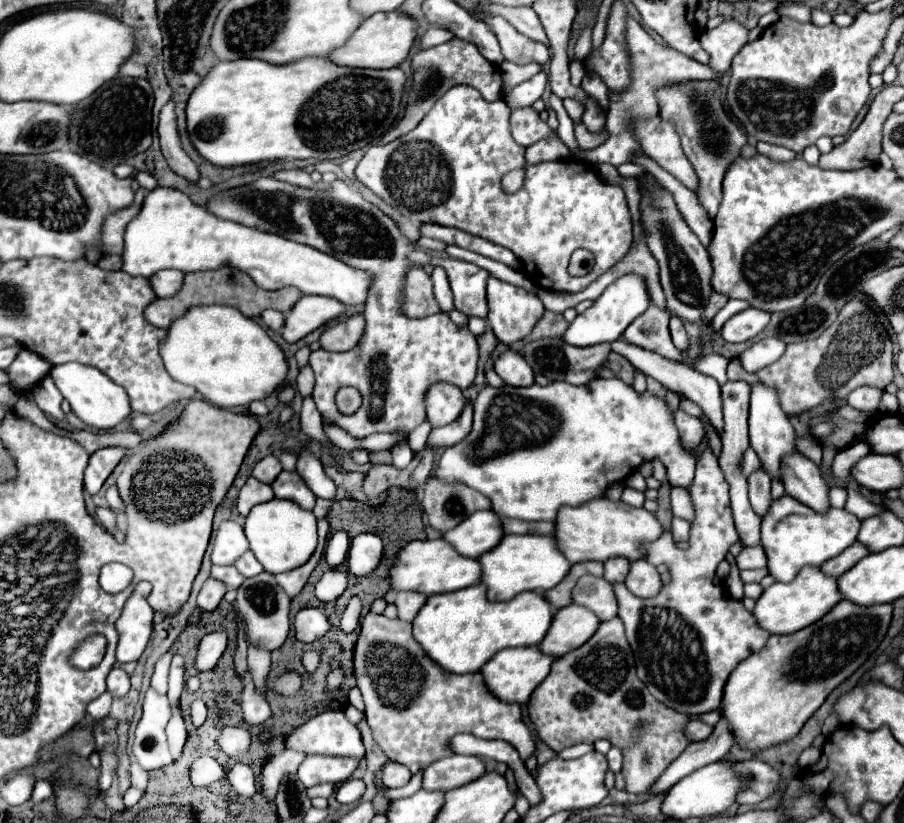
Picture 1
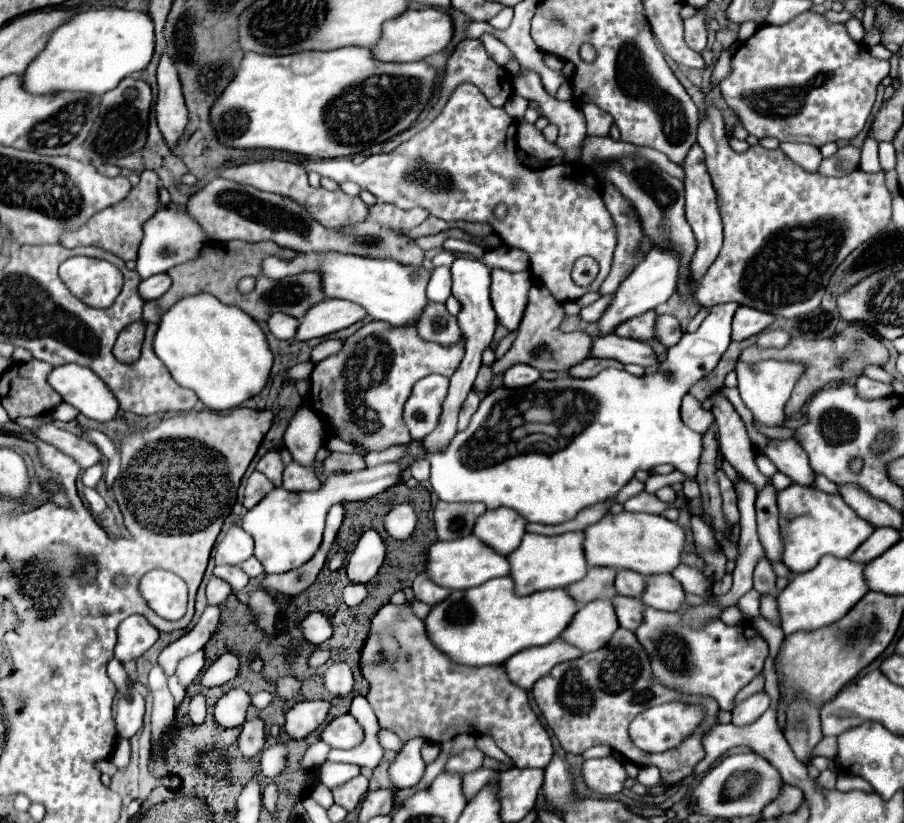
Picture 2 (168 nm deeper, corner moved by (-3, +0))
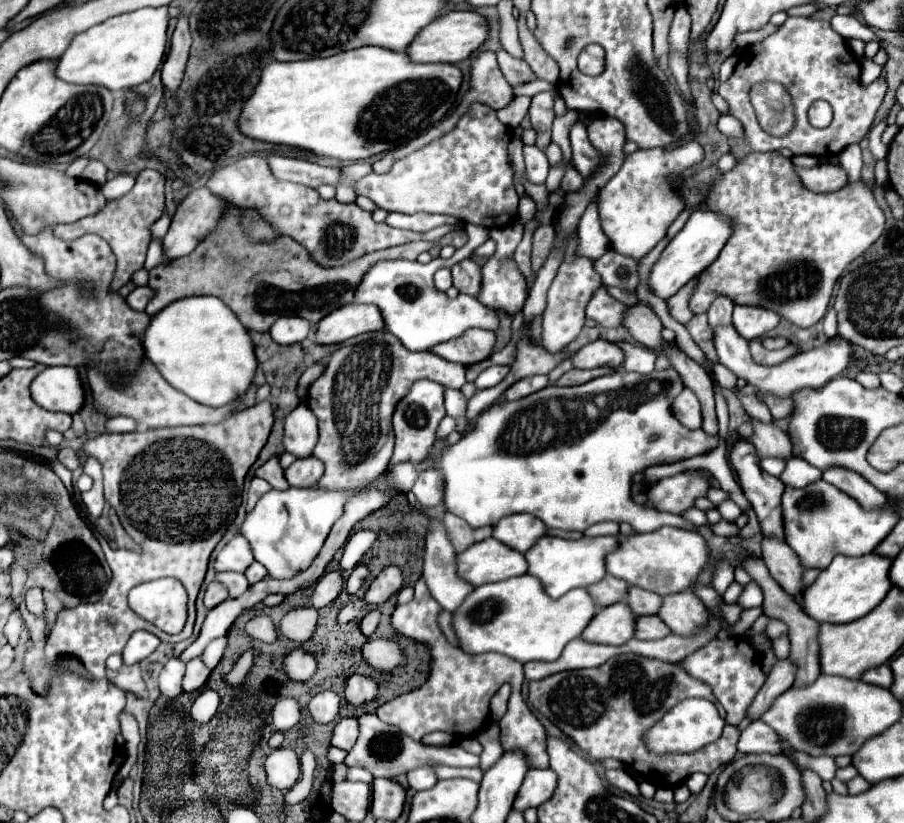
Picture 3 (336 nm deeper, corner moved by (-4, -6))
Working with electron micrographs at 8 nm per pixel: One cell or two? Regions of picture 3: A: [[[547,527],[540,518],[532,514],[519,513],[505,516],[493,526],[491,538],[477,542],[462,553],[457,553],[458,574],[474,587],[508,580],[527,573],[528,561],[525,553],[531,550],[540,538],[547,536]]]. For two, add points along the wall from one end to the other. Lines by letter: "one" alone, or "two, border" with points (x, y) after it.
A: two, border (492, 537), (508, 545), (524, 553)

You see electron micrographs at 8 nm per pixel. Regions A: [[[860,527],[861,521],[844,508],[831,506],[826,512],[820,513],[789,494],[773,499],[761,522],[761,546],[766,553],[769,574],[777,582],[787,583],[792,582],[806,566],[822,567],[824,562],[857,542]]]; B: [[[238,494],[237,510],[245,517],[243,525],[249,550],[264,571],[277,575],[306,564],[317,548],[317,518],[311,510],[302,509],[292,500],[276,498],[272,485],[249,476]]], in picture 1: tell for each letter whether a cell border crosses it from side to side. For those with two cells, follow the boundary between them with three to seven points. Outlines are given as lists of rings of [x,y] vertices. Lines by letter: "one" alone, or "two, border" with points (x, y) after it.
A: one
B: two, border (275, 497), (256, 504), (246, 516)

